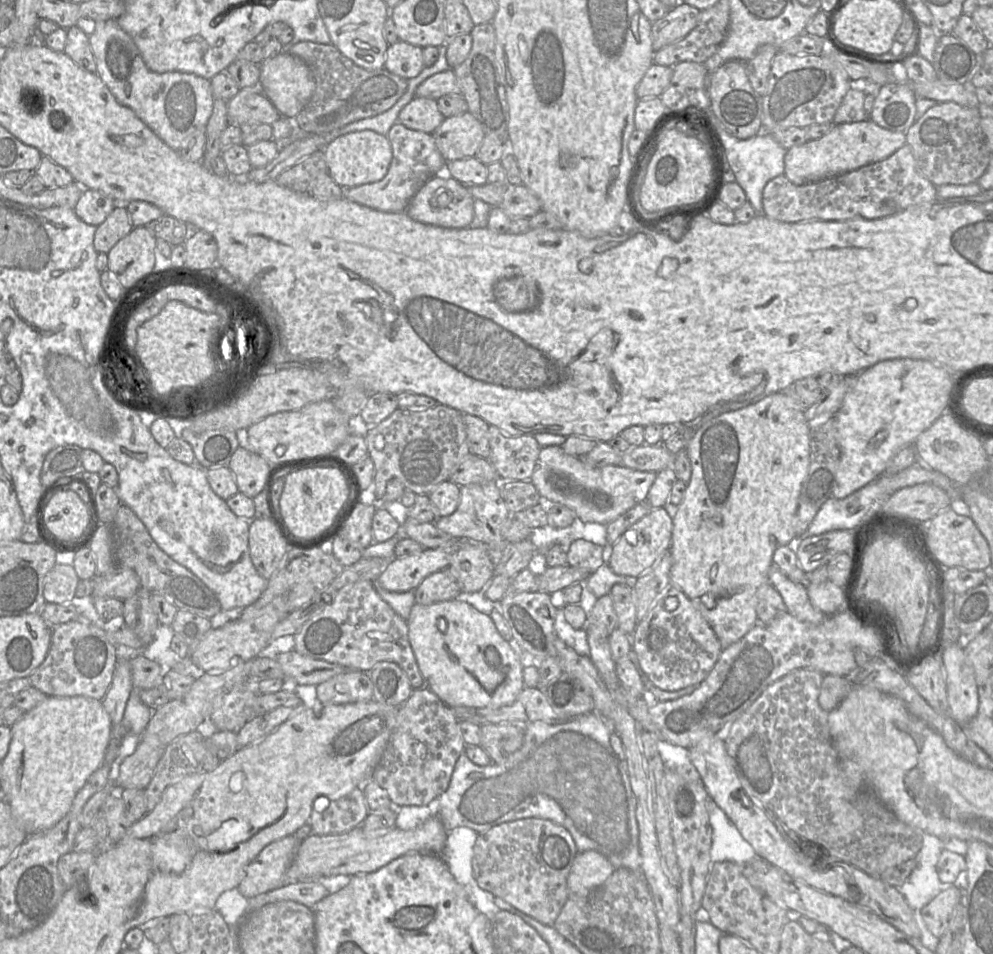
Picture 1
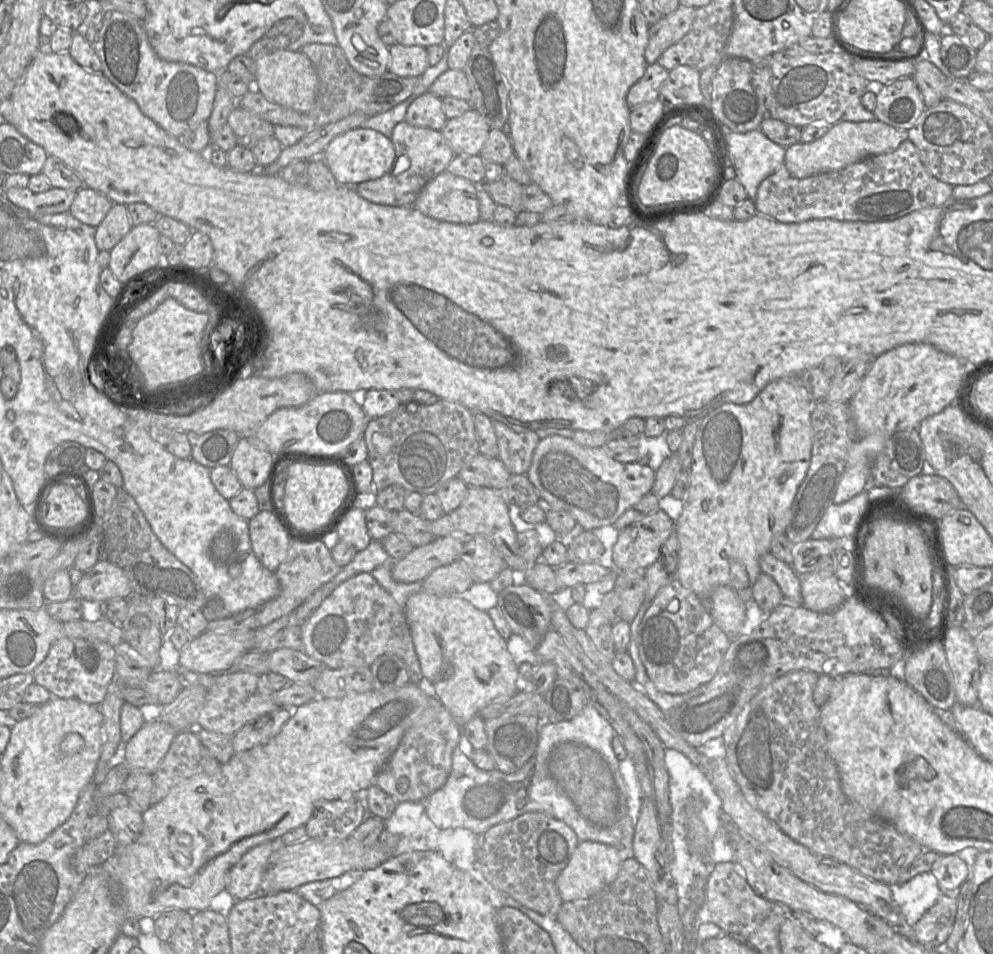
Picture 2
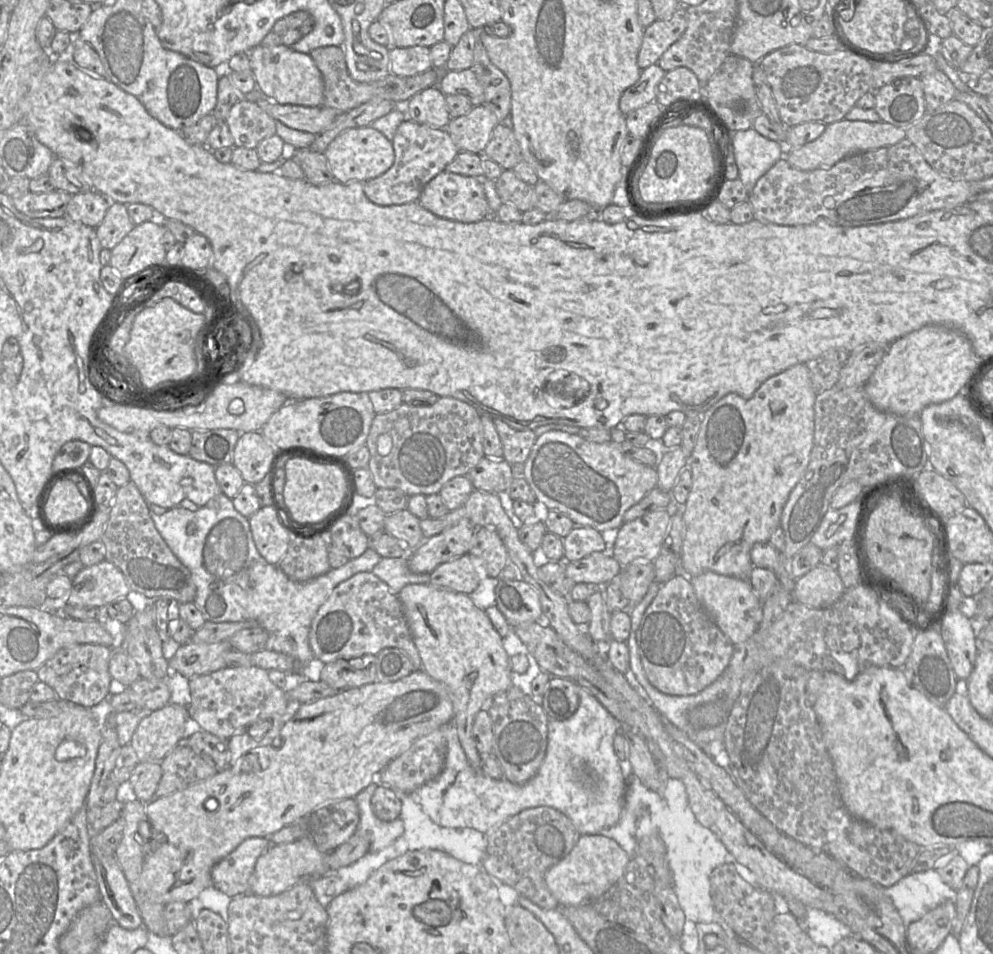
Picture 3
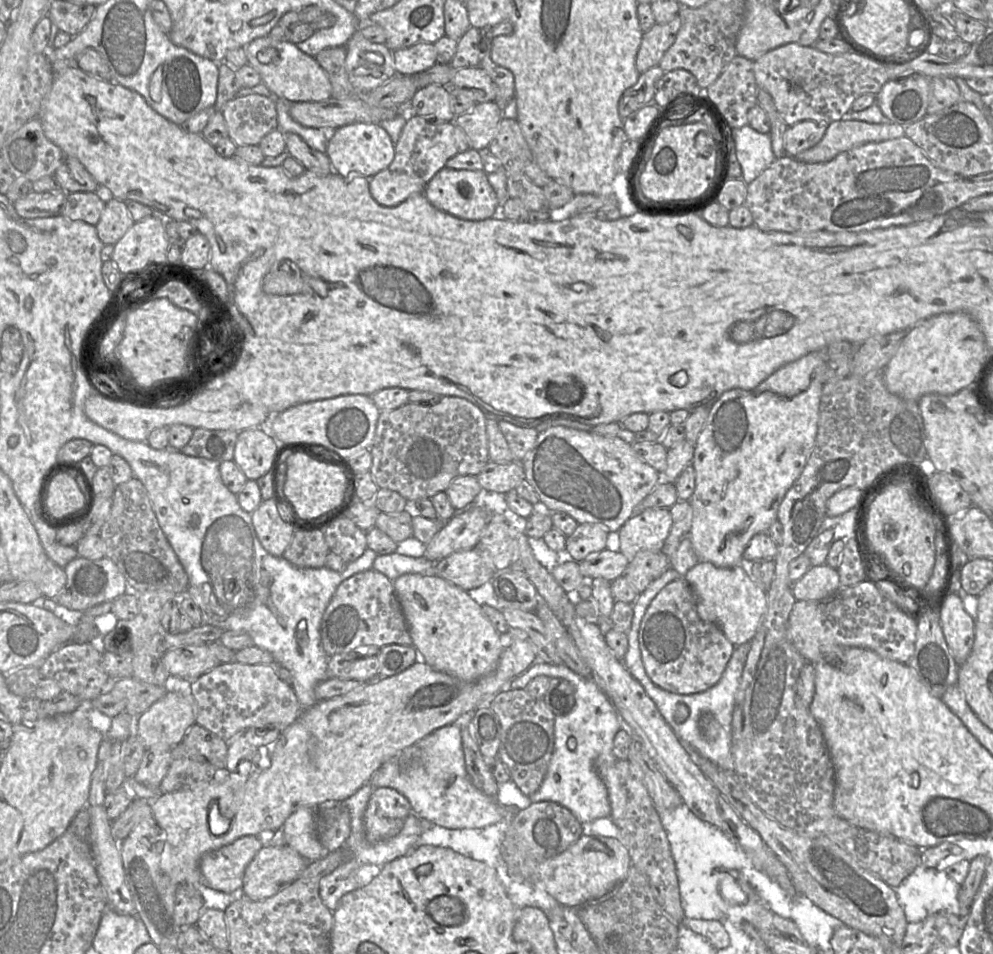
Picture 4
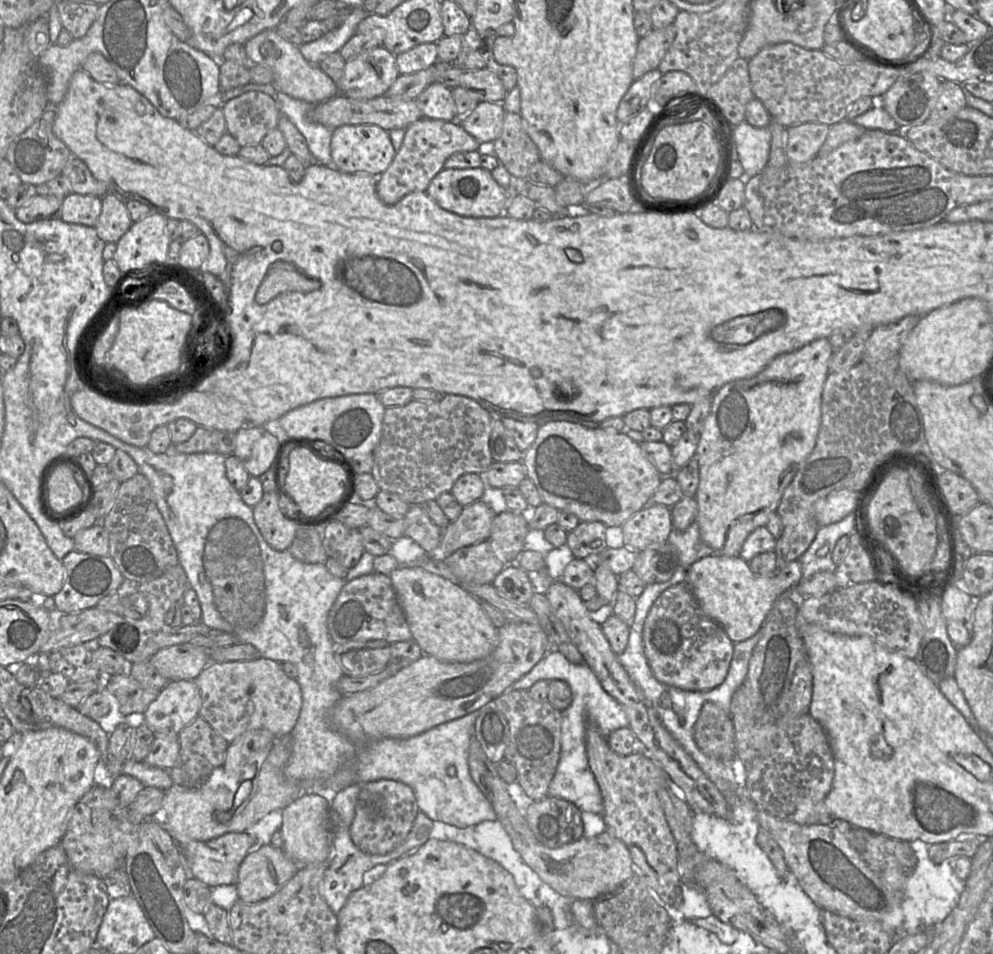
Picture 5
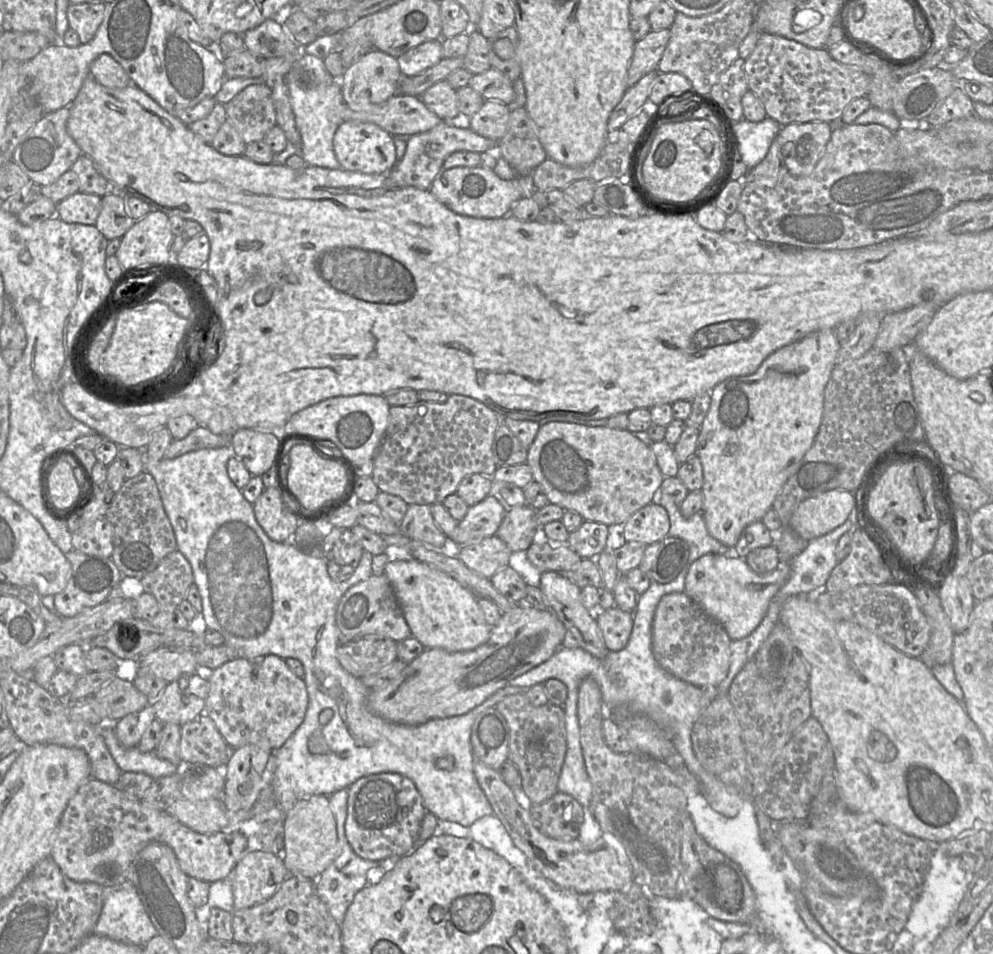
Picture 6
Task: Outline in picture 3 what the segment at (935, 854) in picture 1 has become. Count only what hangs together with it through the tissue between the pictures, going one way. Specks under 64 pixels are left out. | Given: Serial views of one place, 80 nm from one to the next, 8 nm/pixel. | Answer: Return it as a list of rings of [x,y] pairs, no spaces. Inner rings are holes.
[[[935,869],[910,873],[893,886],[886,888],[886,894],[892,899],[906,928],[942,902],[946,900],[955,902],[956,892],[942,880]]]

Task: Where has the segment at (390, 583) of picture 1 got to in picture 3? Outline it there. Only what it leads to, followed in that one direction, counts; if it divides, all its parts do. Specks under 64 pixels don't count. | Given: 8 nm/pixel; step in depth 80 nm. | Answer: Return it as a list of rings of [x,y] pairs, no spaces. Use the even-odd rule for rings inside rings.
[[[461,519],[457,524],[448,527],[439,534],[425,539],[408,557],[409,570],[416,574],[431,573],[438,565],[469,553],[475,531],[476,528],[470,520]]]

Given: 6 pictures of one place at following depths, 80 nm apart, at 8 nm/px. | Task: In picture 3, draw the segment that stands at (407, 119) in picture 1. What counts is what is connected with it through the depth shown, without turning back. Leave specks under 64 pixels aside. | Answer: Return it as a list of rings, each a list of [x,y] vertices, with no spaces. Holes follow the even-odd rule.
[[[428,87],[405,104],[406,118],[427,126],[445,128],[451,120],[446,95],[437,87]]]

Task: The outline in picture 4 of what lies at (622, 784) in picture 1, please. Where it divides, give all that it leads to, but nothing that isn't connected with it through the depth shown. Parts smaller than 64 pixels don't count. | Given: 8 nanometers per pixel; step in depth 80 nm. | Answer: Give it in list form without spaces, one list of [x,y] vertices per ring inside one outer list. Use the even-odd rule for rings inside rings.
[[[534,662],[526,671],[510,681],[510,688],[525,689],[532,679],[540,675],[563,678],[573,684],[576,703],[568,714],[555,717],[554,749],[547,773],[539,789],[528,797],[532,803],[558,803],[570,810],[582,824],[610,817],[611,806],[607,787],[595,771],[593,762],[599,755],[613,754],[614,736],[624,724],[611,701],[593,679],[575,673],[565,664]],[[455,723],[440,727],[380,766],[369,784],[391,787],[410,802],[412,812],[447,828],[484,828],[508,819],[508,811],[497,798],[488,796],[470,780],[462,746],[461,729]]]

